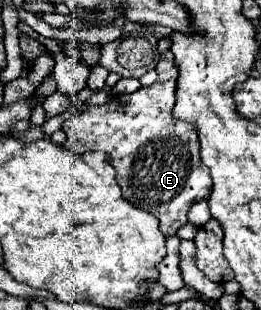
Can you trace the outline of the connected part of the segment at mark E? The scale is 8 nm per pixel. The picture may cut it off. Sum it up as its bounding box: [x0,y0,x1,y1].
[66,51,212,235]

